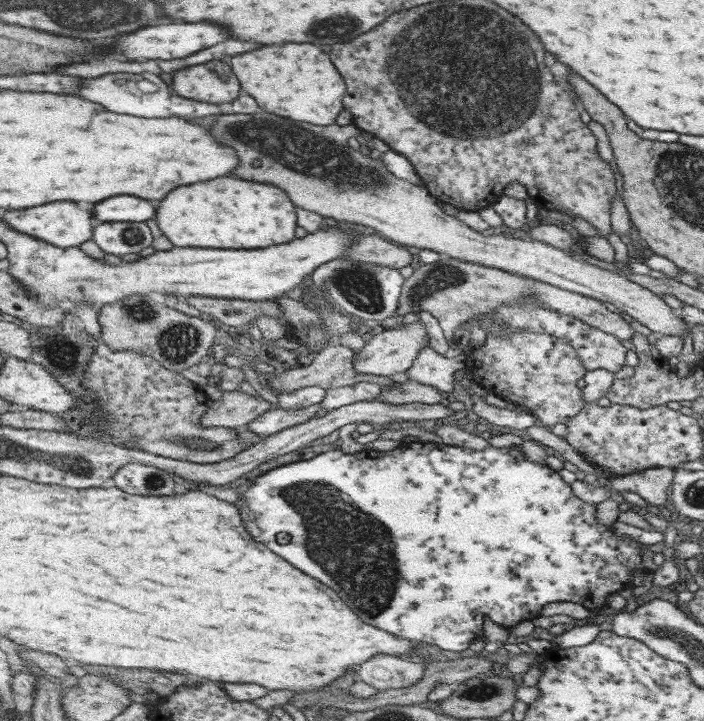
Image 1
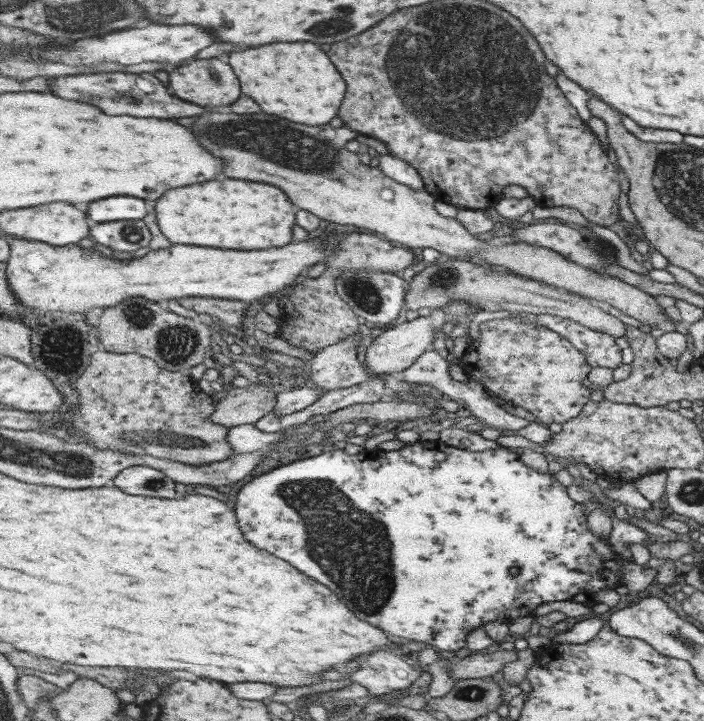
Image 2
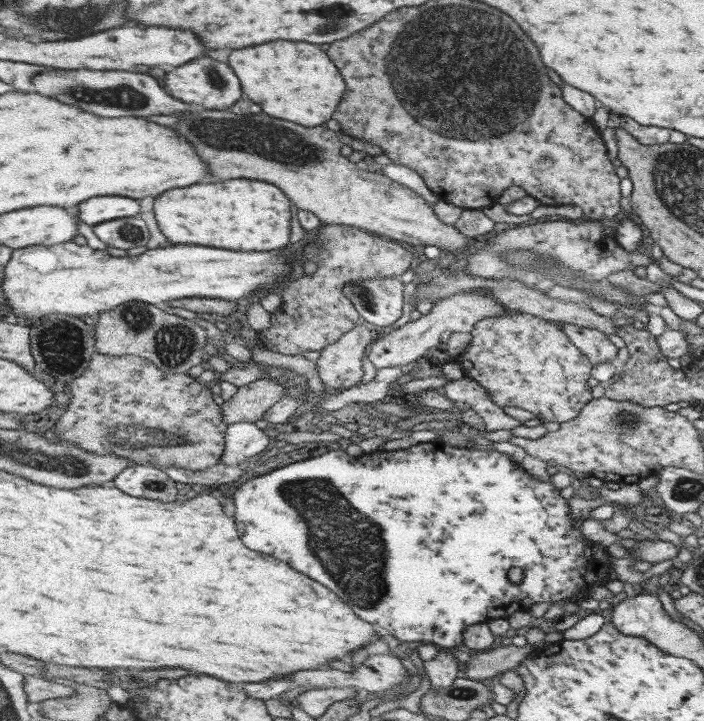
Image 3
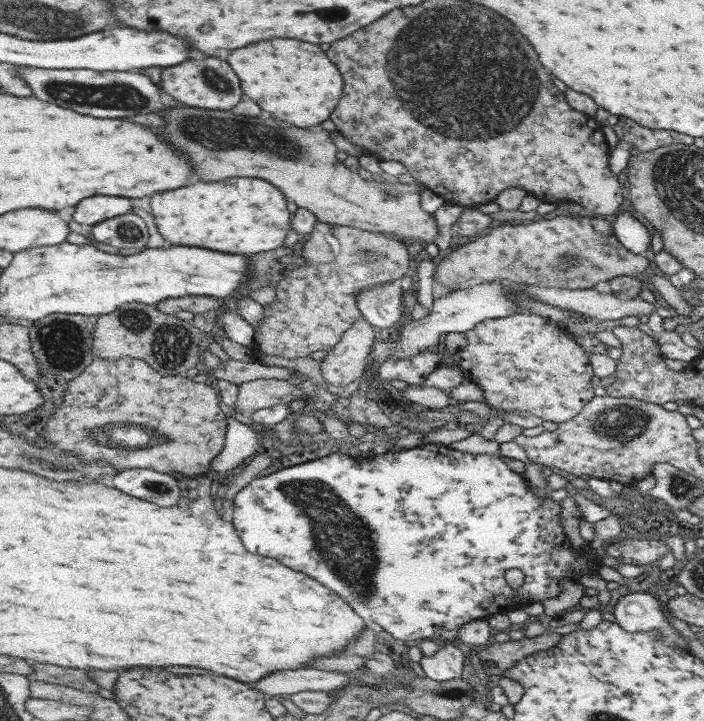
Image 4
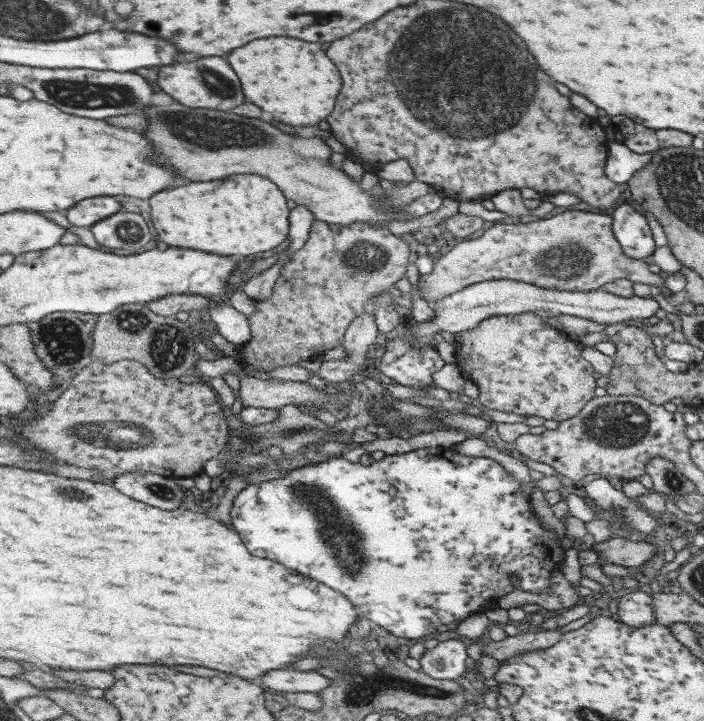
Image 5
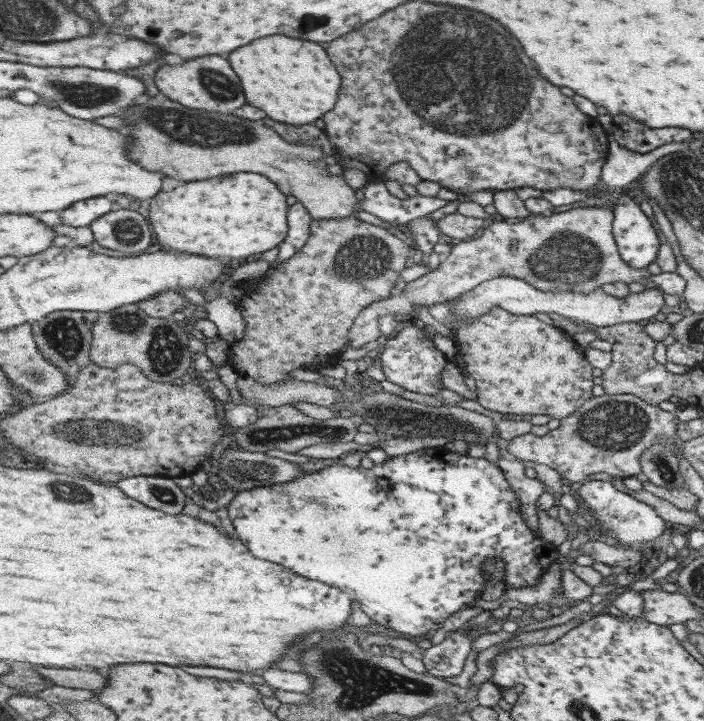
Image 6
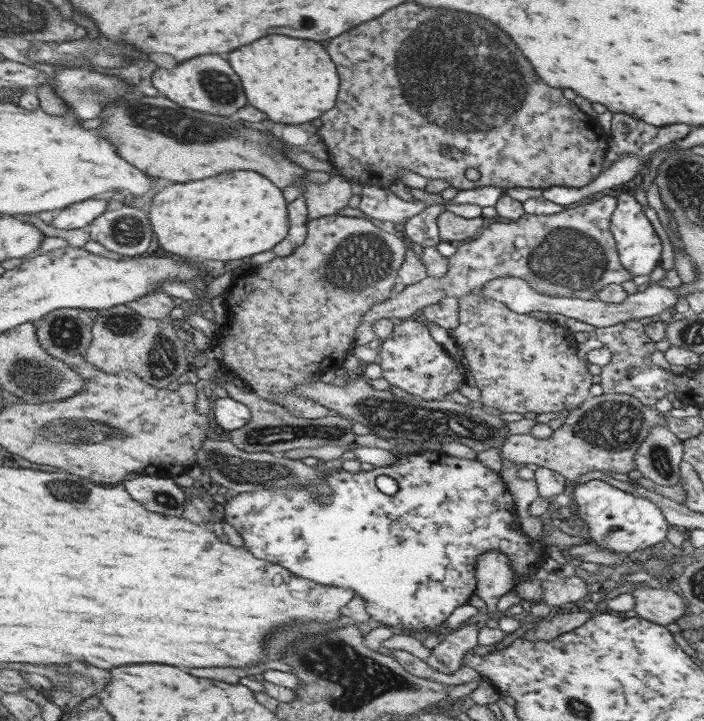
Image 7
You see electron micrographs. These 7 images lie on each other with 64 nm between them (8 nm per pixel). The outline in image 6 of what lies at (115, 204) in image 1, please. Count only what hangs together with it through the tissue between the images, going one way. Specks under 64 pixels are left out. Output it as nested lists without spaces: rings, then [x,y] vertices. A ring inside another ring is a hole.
[[[105,196],[88,198],[83,202],[77,202],[67,210],[59,212],[61,224],[74,227],[91,226],[97,218],[113,212],[113,200]]]

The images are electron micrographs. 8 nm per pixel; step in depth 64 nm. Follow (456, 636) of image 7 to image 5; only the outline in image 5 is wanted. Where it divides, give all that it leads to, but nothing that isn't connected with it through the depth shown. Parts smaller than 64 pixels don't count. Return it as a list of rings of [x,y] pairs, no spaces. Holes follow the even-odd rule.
[[[449,639],[438,643],[432,650],[426,650],[420,658],[422,671],[430,675],[431,678],[438,680],[457,681],[463,677],[464,672],[468,670],[469,656],[467,655],[467,646],[463,644],[463,640]]]

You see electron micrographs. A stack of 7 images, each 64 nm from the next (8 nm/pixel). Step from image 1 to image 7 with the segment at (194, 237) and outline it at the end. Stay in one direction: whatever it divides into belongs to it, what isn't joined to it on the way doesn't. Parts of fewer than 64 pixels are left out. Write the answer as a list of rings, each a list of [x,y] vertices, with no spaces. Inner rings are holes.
[[[253,170],[175,184],[153,198],[149,218],[165,250],[189,258],[213,260],[239,260],[273,250],[287,238],[291,228],[281,188]]]

